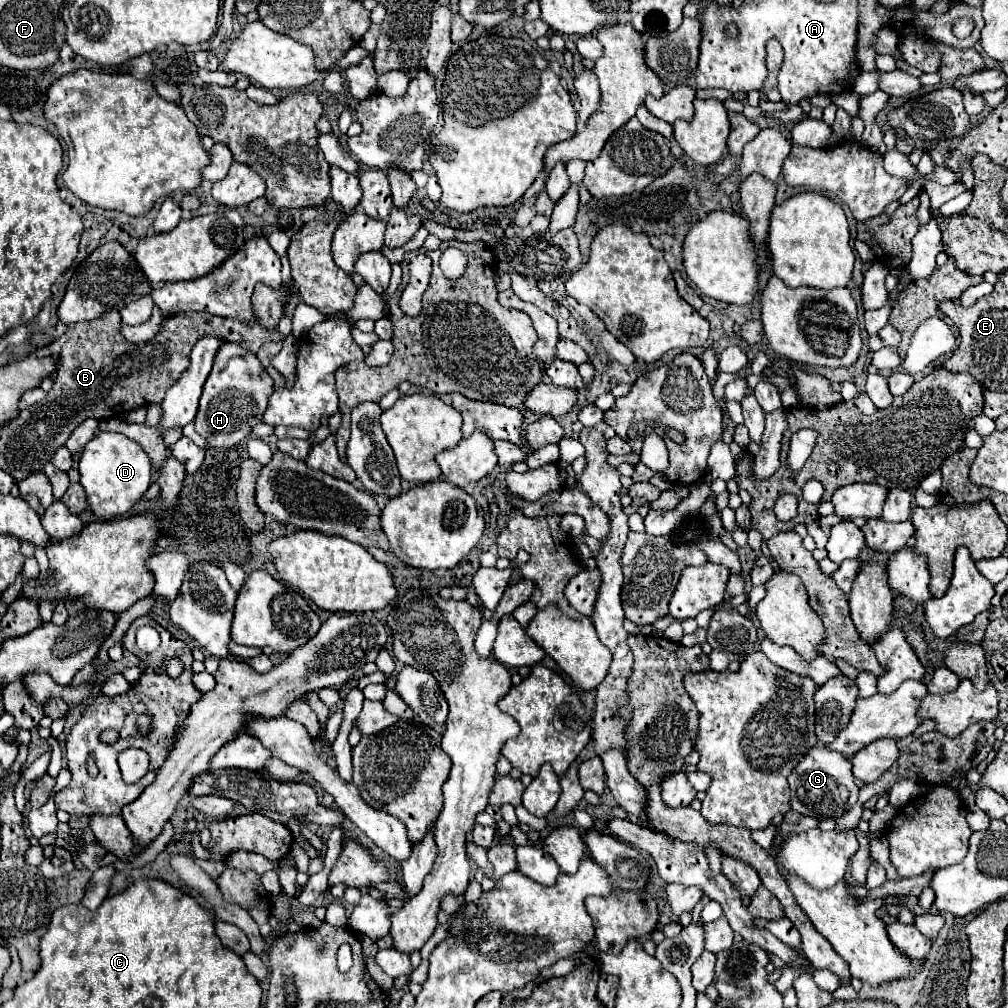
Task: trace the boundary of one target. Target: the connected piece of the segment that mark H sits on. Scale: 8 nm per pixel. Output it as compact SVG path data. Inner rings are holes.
M225 342L220 346L212 374L204 386L200 408L196 414L196 432L208 440L214 448L232 448L240 440L252 434L252 428L262 422L266 402L274 392L274 382L270 374L262 368L258 358L238 344Z

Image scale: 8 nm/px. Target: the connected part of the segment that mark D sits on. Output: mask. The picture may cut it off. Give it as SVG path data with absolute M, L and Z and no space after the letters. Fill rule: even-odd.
M100 432L96 438L92 438L92 442L88 442L88 446L84 446L78 470L88 506L102 520L112 520L126 514L144 496L152 482L152 462L142 446L128 436L114 432Z

